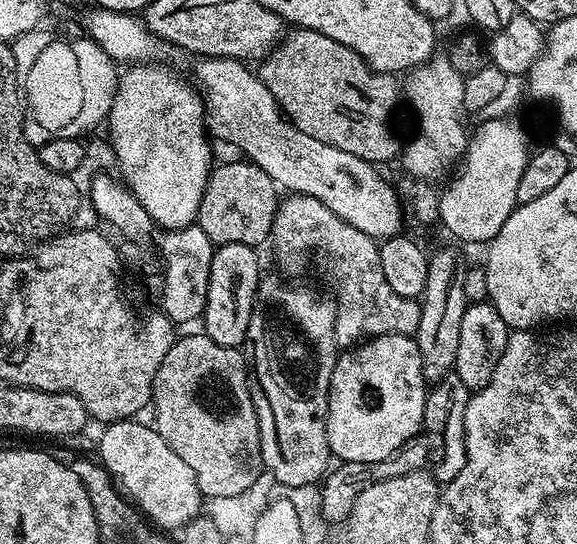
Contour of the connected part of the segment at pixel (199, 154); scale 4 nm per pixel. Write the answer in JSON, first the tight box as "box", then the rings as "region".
{"box":[106,65,214,231],"region":[[[132,65],[119,76],[116,96],[106,120],[112,151],[120,166],[119,178],[138,197],[142,209],[157,228],[177,231],[196,223],[196,214],[202,205],[202,193],[214,166],[212,151],[208,148],[204,101],[191,86],[175,79],[164,65]]]}

